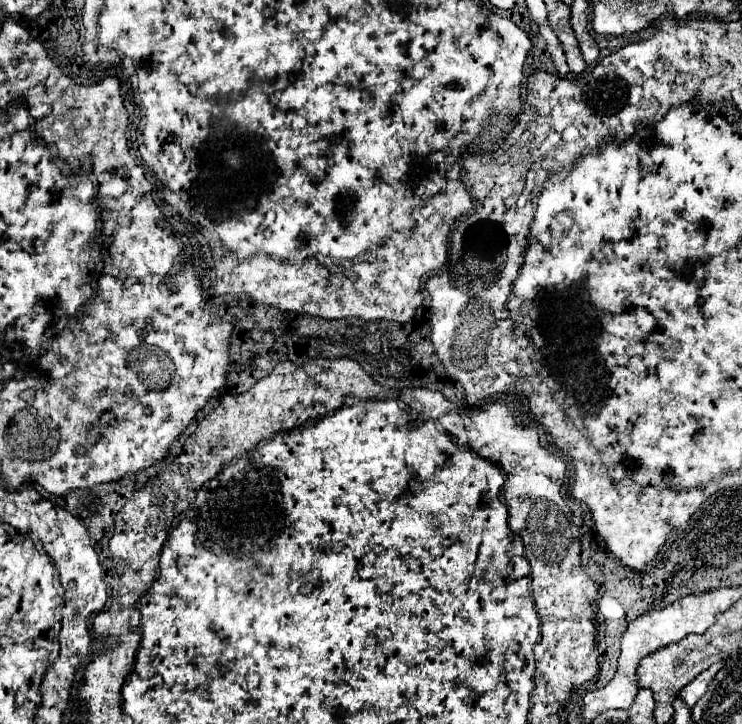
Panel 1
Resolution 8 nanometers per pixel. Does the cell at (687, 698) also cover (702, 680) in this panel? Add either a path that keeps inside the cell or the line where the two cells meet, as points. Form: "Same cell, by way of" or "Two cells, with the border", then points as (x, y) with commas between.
Same cell, by way of (692, 688)

